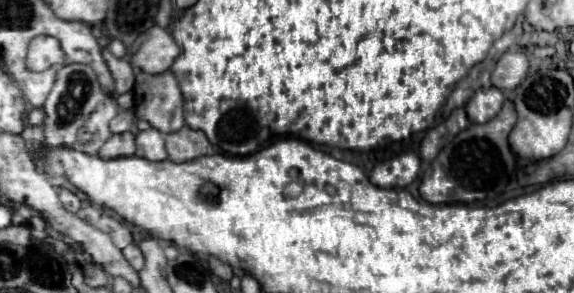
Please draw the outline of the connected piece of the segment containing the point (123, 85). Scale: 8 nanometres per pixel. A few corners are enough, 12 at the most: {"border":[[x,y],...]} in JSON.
{"border":[[104,49],[104,59],[116,81],[116,93],[134,87],[134,71],[128,59]]}

